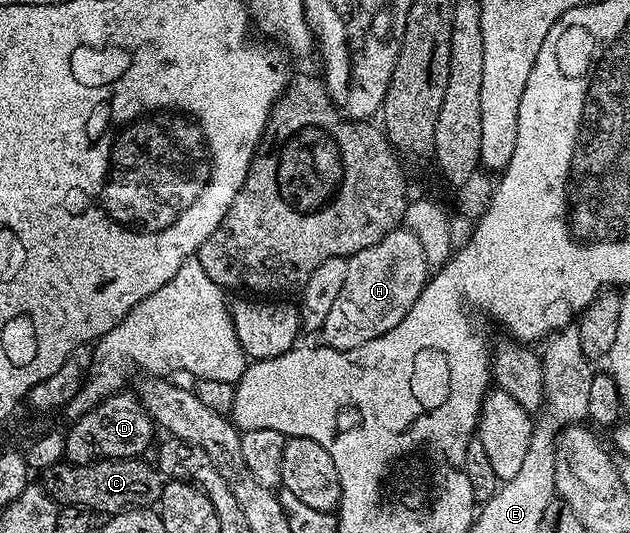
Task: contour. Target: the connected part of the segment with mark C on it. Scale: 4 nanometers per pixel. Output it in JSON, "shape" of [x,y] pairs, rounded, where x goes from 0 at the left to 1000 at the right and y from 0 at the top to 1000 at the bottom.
{"shape":[[[224,857],[216,859],[173,859],[171,863],[159,863],[157,867],[148,867],[146,871],[121,871],[116,874],[114,869],[106,867],[103,863],[97,867],[90,867],[89,871],[83,871],[83,878],[76,878],[75,882],[65,884],[63,889],[63,908],[71,916],[75,927],[79,929],[81,934],[86,936],[87,942],[92,944],[94,951],[100,949],[135,949],[138,957],[144,961],[154,961],[157,957],[162,962],[162,968],[179,968],[184,964],[194,964],[200,957],[224,957],[227,953],[238,953],[249,944],[251,934],[257,929],[257,908],[260,902],[259,891],[252,889],[249,880],[243,872],[238,874],[227,863]]]}

